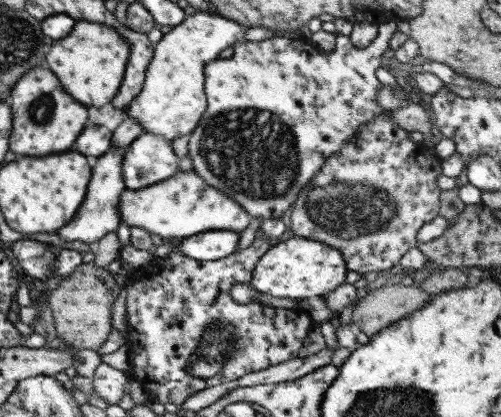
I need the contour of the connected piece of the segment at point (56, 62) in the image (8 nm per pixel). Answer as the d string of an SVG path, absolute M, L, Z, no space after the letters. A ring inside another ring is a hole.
M77 20L67 36L55 39L46 52L47 65L61 89L83 106L101 108L117 94L128 60L127 40L111 26Z

